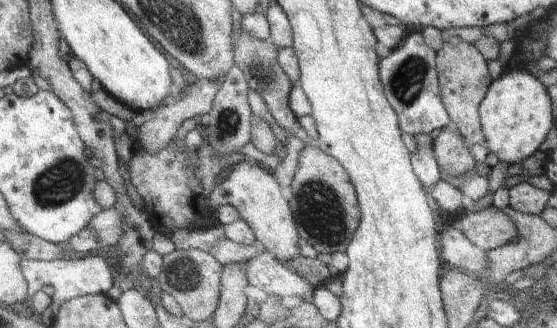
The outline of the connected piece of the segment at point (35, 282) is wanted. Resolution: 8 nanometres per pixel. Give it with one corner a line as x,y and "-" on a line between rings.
83,255
76,259
58,260
52,262
24,259
20,257
20,267
22,273
30,283
30,299
36,295
38,291
52,287
58,290
58,299
54,299
56,303
64,303
68,299
74,299
82,295
98,295
98,293
107,294
112,286
115,285
112,277
112,269
110,267
112,260
109,260
105,255

